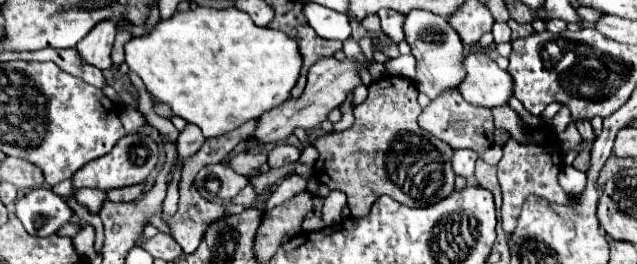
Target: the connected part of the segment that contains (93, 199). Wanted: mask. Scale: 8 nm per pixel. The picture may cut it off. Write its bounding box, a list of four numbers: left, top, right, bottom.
[75,189,105,215]

